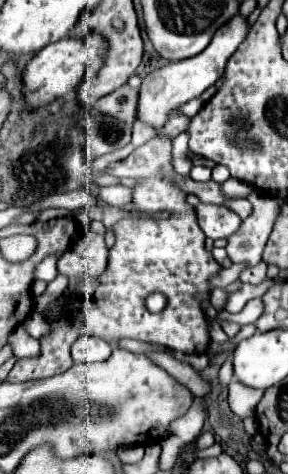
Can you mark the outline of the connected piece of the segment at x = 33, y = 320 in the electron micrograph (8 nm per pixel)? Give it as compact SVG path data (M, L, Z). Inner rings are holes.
M34 307L32 315L24 321L24 329L30 333L30 337L34 337L34 339L40 341L42 335L46 335L46 333L50 331L50 321L44 321L44 319L38 315L36 307Z

